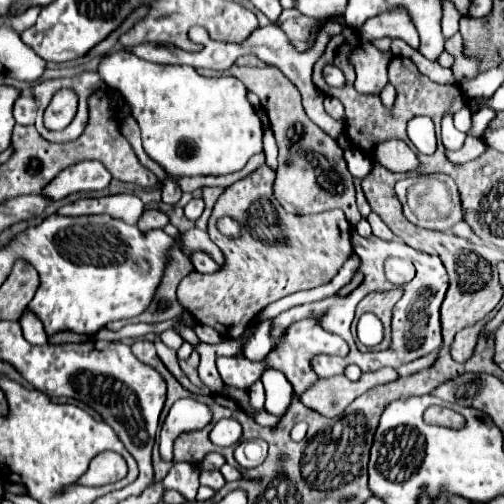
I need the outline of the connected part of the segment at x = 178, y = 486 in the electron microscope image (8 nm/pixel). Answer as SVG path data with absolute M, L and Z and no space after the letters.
M175 462L169 474L163 478L163 486L167 490L181 492L187 500L195 500L199 488L199 468L189 462Z

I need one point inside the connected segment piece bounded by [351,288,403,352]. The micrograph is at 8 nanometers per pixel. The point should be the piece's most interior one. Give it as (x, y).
(380, 303)

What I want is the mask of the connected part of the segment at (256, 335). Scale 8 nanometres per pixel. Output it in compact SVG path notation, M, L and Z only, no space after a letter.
M273 318L263 320L255 326L255 330L245 338L241 336L239 340L243 342L243 356L249 360L263 360L271 348L273 348L273 336L271 336L271 328L273 328Z

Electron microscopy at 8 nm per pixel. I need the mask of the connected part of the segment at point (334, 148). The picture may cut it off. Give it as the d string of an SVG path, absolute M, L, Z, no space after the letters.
M231 66L225 74L239 78L251 92L255 92L269 116L269 124L279 148L279 168L275 178L275 198L279 204L291 214L319 214L323 210L339 208L345 212L349 224L355 226L361 220L361 214L357 210L353 176L347 170L343 150L329 134L309 120L301 106L299 90L273 66Z

